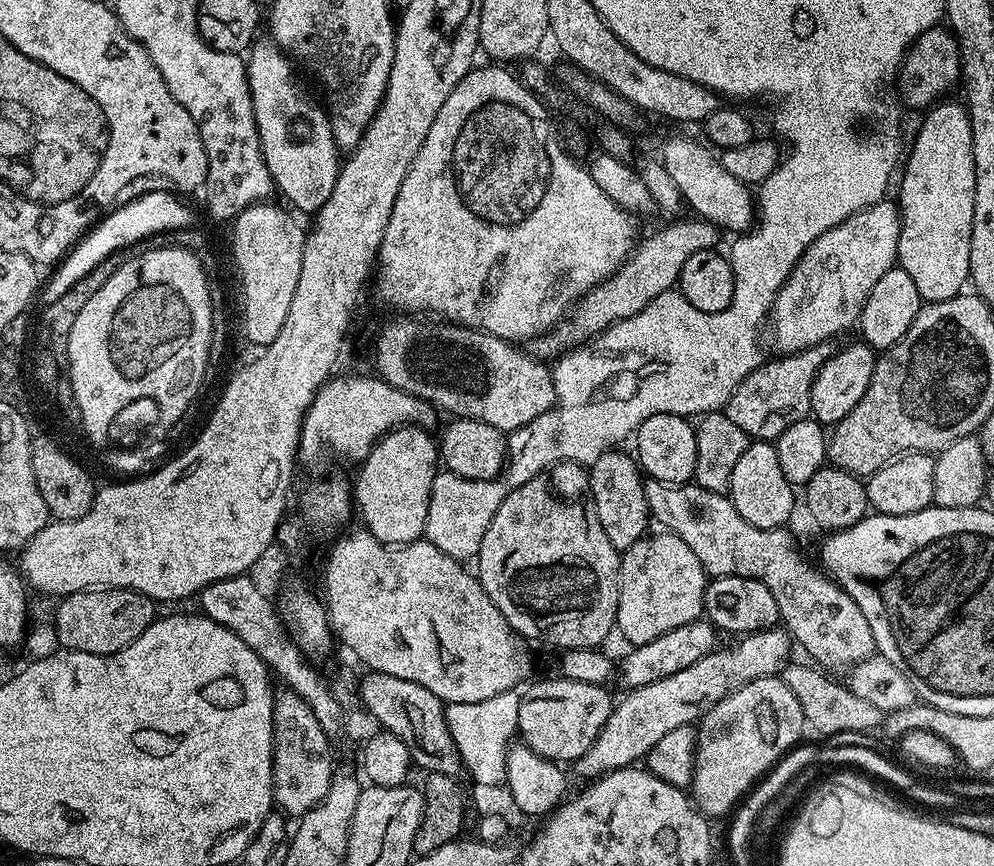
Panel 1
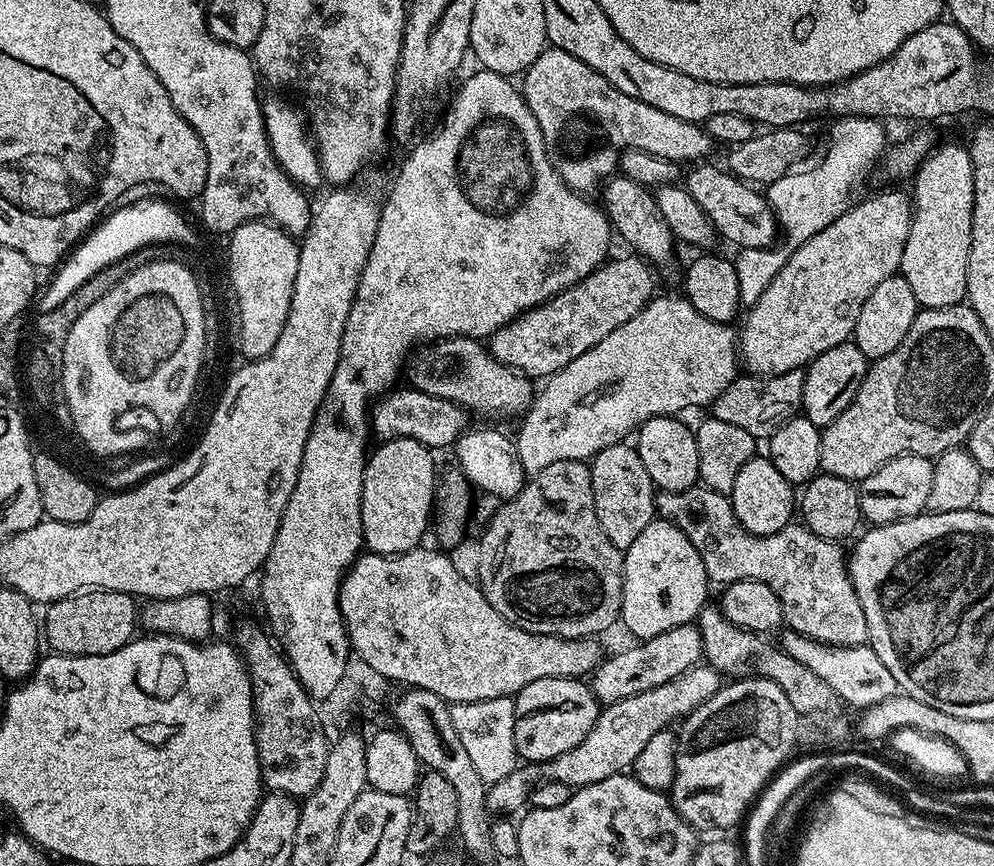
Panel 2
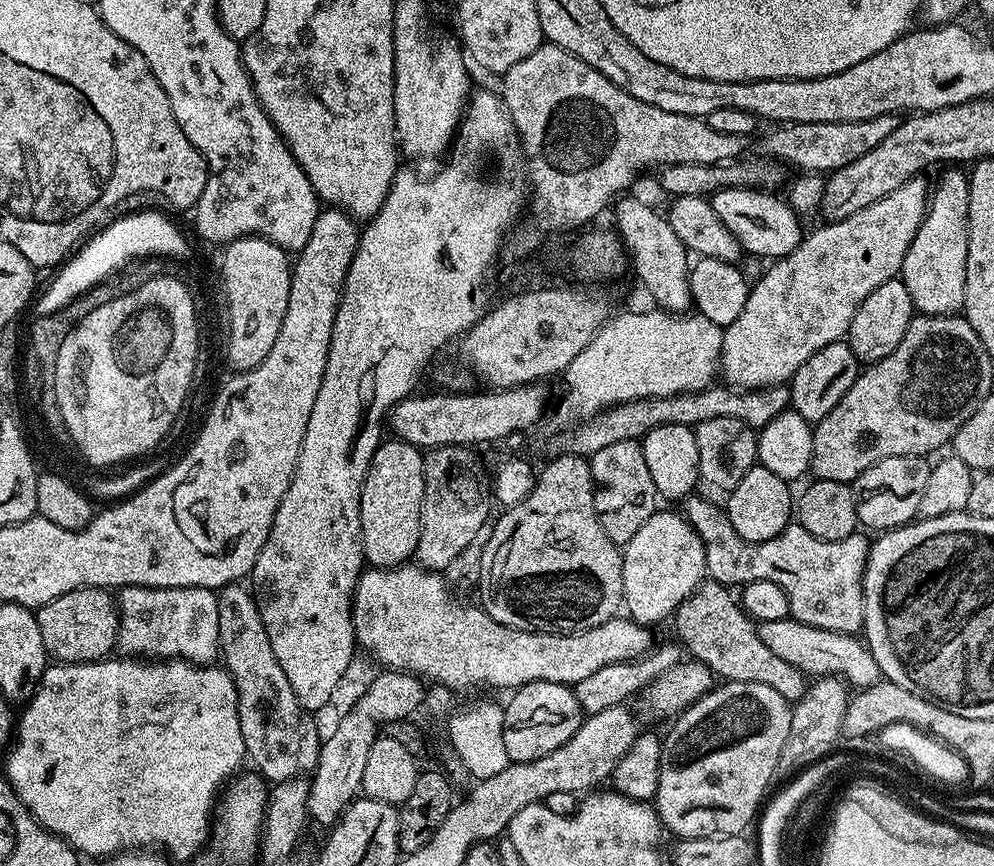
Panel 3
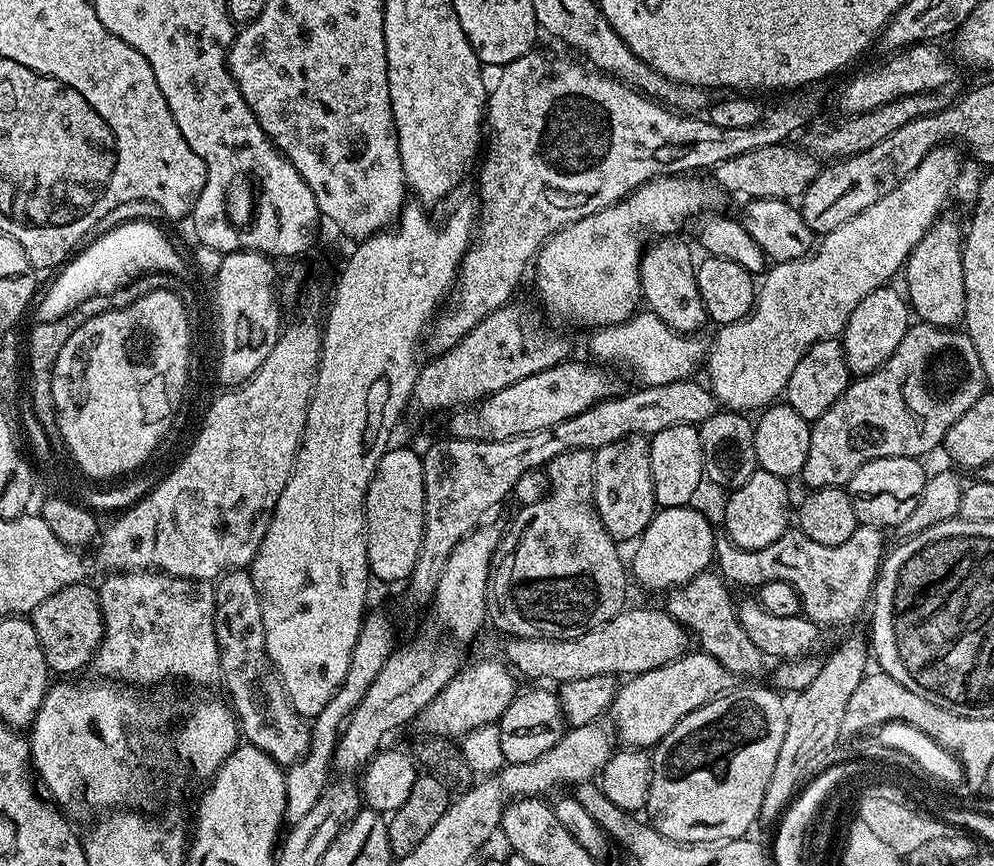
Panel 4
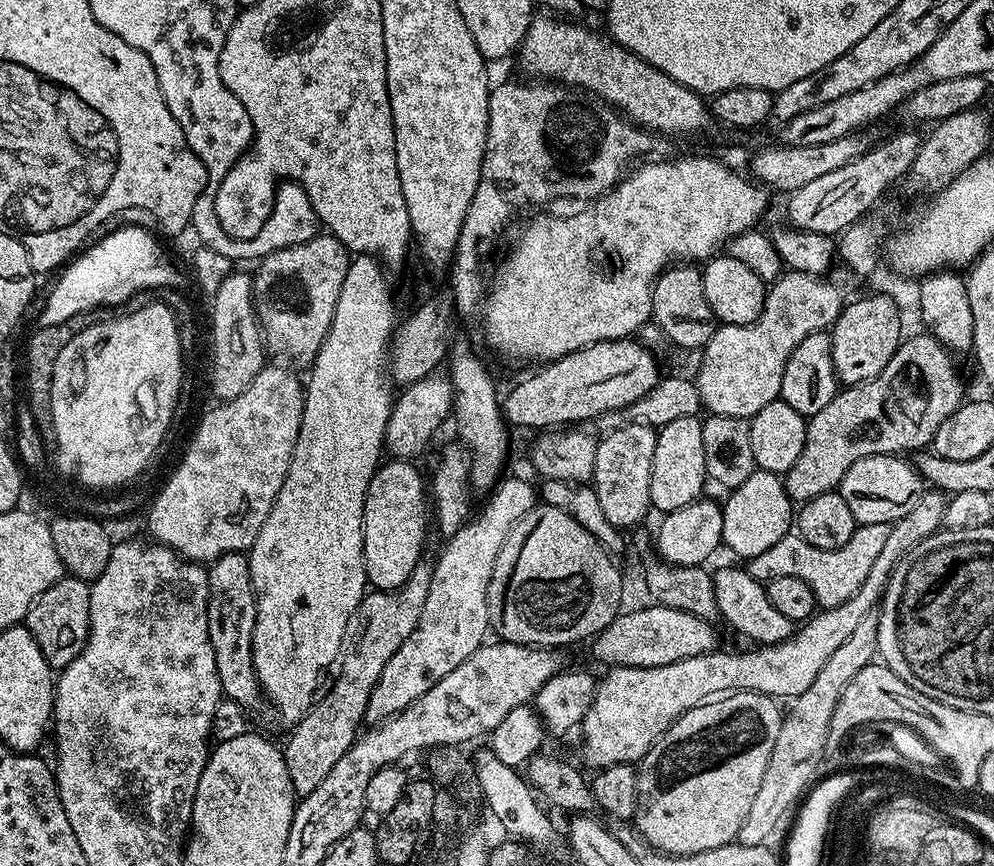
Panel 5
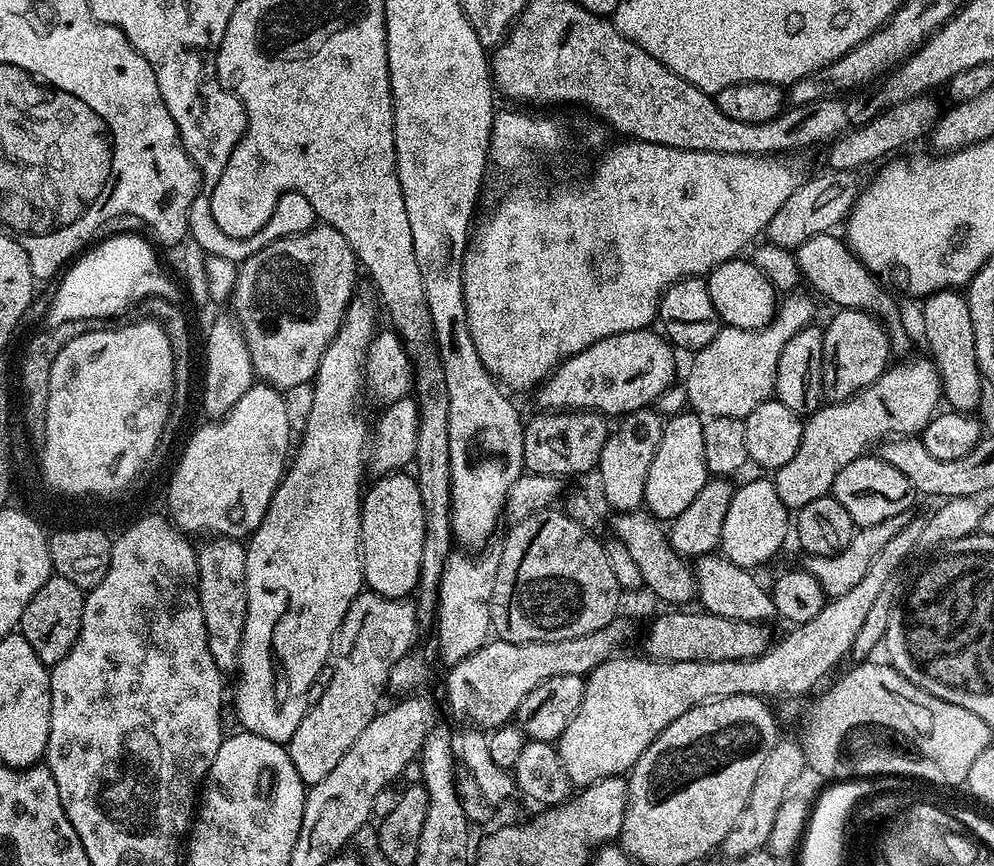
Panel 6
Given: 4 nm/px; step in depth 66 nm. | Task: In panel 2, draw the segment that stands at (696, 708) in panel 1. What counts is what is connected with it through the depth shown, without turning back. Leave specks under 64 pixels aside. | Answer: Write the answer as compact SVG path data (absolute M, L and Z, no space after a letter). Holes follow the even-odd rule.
M697 666L662 686L654 686L654 690L646 690L642 694L634 694L630 698L622 698L618 702L601 707L593 728L572 750L558 754L553 760L544 763L529 763L527 766L517 767L516 771L506 774L504 778L491 781L486 788L487 811L492 814L512 814L508 812L514 811L515 808L523 809L530 800L528 783L531 780L556 781L575 790L587 784L602 782L602 778L627 773L642 746L646 746L646 742L654 738L654 734L672 726L668 724L675 725L681 718L689 716L720 687L721 673L715 668Z

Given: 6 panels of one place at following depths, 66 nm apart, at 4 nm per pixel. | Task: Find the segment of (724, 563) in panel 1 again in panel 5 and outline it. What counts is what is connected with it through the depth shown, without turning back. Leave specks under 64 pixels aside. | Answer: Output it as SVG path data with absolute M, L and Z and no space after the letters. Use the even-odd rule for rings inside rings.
M888 522L860 524L850 542L846 542L846 546L838 546L838 550L815 548L799 534L789 534L774 542L770 550L762 550L762 554L751 557L746 569L755 580L761 582L774 578L802 578L802 582L814 590L814 598L821 609L842 606L842 602L854 598L854 594L858 594L858 586L866 582L866 574L870 574L870 566L874 566L878 550L882 550L891 529L892 525Z

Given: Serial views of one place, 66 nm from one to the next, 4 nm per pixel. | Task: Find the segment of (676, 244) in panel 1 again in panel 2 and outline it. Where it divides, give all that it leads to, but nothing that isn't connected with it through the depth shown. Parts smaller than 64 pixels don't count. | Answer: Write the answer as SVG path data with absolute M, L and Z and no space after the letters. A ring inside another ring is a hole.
M635 255L620 256L617 260L609 259L607 262L595 268L585 280L580 280L566 291L550 297L545 304L539 304L536 308L530 308L527 312L521 312L515 316L509 324L504 324L490 336L490 351L494 359L502 362L508 368L515 368L517 372L523 372L529 378L547 378L558 370L562 370L574 358L586 354L606 334L612 334L622 326L622 322L630 322L634 314L638 314L648 304L648 301L657 295L656 276L653 265L647 260Z

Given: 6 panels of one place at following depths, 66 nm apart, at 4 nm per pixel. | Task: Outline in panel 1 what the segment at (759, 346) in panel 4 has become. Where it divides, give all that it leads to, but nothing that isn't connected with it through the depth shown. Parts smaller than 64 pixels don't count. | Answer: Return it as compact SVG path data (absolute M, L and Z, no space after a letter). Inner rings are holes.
M885 198L861 212L856 212L826 234L822 234L804 250L802 258L794 266L772 303L770 328L772 324L772 340L776 343L777 353L802 352L831 341L831 336L846 331L851 324L853 327L859 321L866 306L866 298L870 298L870 290L874 290L878 278L882 278L882 274L886 274L886 270L890 270L897 263L900 209L890 201L891 199Z

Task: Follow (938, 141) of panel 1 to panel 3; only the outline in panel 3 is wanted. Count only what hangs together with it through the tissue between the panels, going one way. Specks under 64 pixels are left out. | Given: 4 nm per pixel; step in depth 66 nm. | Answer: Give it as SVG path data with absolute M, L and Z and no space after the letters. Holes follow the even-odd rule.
M948 166L944 173L940 176L940 181L937 184L934 184L934 187L931 189L930 195L928 197L928 213L924 216L924 221L922 222L922 226L918 226L918 234L914 234L914 242L910 242L910 250L906 250L906 258L902 262L902 266L900 267L899 279L903 280L904 285L906 286L906 290L910 290L910 298L912 299L912 307L915 309L917 313L923 314L925 316L950 316L956 313L959 313L961 309L964 307L964 295L966 294L966 250L968 249L968 211L970 210L970 198L968 197L968 172L962 170L959 172L959 167L956 166Z

